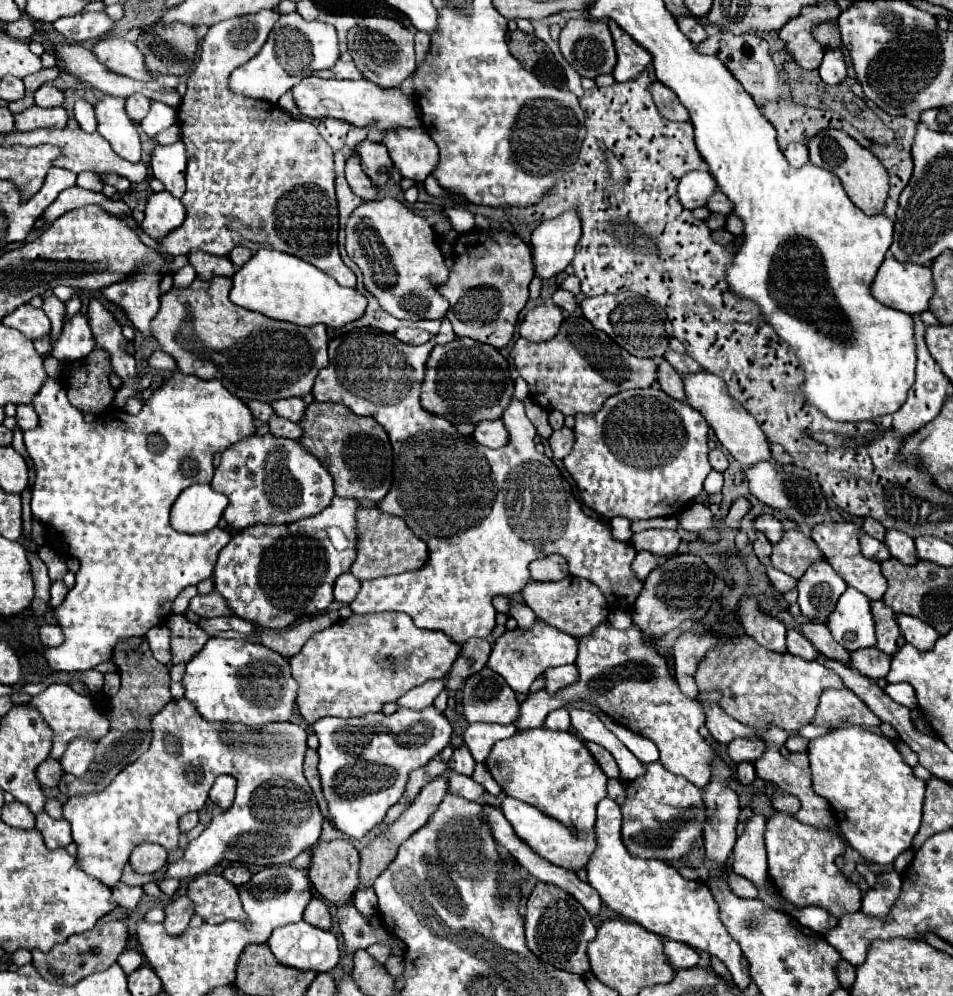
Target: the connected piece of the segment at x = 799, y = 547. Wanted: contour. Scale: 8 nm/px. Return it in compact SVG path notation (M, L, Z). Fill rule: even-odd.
M785 531L783 539L773 545L771 555L773 567L791 577L801 577L819 559L823 559L819 547L801 531Z

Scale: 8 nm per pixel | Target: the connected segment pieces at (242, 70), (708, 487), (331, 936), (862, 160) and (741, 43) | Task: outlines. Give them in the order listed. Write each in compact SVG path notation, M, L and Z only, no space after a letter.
M299 13L279 15L259 55L233 71L229 87L231 91L243 93L247 97L277 103L277 99L285 91L289 91L291 85L297 85L301 79L319 69L329 69L331 65L335 65L337 59L339 59L339 43L333 25L321 21L305 21L303 17L299 17Z
M711 471L705 479L705 491L707 493L719 493L723 487L723 475L719 471Z
M305 921L275 929L275 933L269 937L267 945L271 947L271 951L273 951L273 955L277 957L279 963L295 967L295 969L303 969L303 971L305 969L311 969L311 971L317 971L317 973L331 971L339 961L339 949L337 949L335 933L313 927L313 925L305 923Z
M825 129L823 133L819 133L819 137L813 137L809 143L809 155L811 155L811 163L827 169L831 173L835 173L849 199L865 213L865 215L877 215L883 213L885 207L885 199L889 193L889 175L885 171L885 167L881 165L881 161L867 149L863 149L855 139L851 139L847 133L837 131L837 129Z
M715 33L711 35L709 39L705 39L703 43L697 45L699 53L703 55L715 55L719 57L725 67L733 73L733 77L745 87L745 91L759 103L763 105L765 101L773 101L773 99L781 99L781 93L783 93L783 85L781 79L779 79L779 69L775 67L771 55L769 55L769 49L767 49L767 41L753 35L753 33L747 33L747 35L731 35L731 33Z

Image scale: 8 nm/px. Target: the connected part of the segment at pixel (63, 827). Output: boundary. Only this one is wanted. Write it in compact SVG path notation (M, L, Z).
M47 813L37 815L37 825L35 825L45 839L45 845L49 849L57 849L57 847L67 847L71 843L71 825L69 821L61 819L51 819Z

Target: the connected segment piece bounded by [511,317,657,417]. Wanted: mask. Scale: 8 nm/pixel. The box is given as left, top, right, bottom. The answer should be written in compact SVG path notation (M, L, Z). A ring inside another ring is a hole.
M567 317L559 329L559 333L541 343L533 343L527 339L517 339L513 349L511 349L513 363L519 371L519 375L529 383L529 397L543 407L545 411L561 411L565 417L567 415L577 415L577 413L597 413L603 403L625 389L641 389L641 387L651 387L657 381L657 361L655 359L639 359L621 349L607 333L597 331L585 317Z

